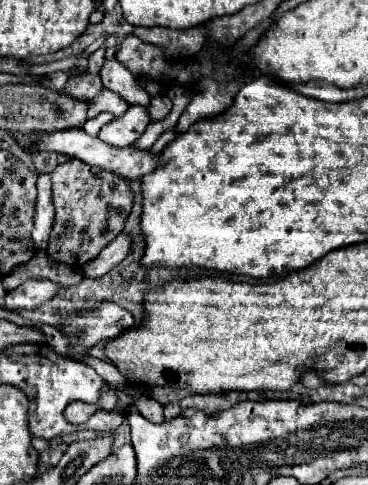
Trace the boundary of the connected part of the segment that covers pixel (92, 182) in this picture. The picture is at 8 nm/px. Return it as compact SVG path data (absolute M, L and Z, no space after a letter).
M69 159L51 173L55 225L49 237L47 255L53 261L67 265L83 265L95 259L123 229L125 215L131 211L131 189L125 179L89 167L79 159Z

